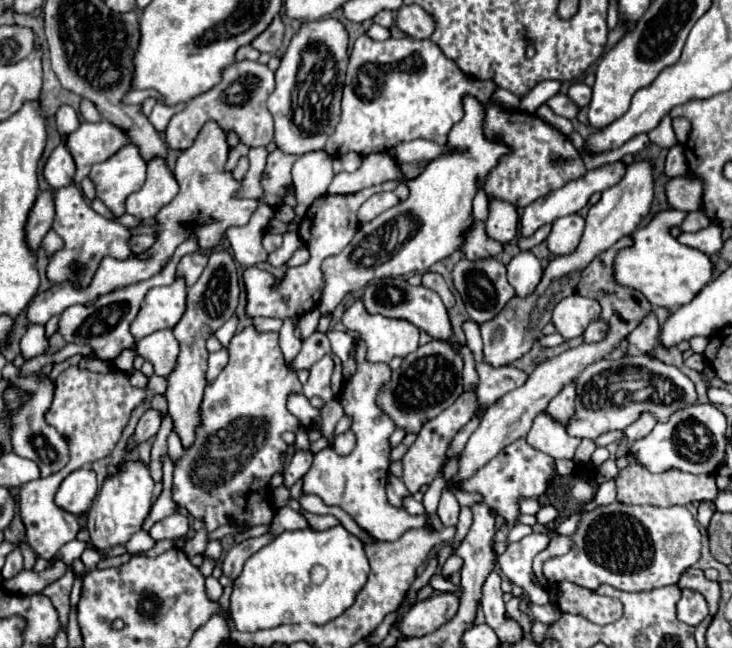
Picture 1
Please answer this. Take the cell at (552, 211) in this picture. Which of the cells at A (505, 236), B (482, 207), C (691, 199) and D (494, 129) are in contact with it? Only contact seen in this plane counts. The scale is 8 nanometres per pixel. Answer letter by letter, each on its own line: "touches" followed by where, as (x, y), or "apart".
A: touches (518, 225)
B: apart
C: apart
D: touches (554, 189)

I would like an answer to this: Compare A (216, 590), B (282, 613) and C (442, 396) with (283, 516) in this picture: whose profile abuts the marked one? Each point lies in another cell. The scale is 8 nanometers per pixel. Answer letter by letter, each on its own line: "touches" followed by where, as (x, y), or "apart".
A: apart
B: touches (292, 530)
C: apart

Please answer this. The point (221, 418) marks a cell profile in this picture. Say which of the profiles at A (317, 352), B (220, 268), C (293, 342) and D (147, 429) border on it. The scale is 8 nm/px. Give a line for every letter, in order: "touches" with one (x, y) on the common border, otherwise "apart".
A: touches (289, 370)
B: touches (201, 417)
C: touches (280, 348)
D: apart

